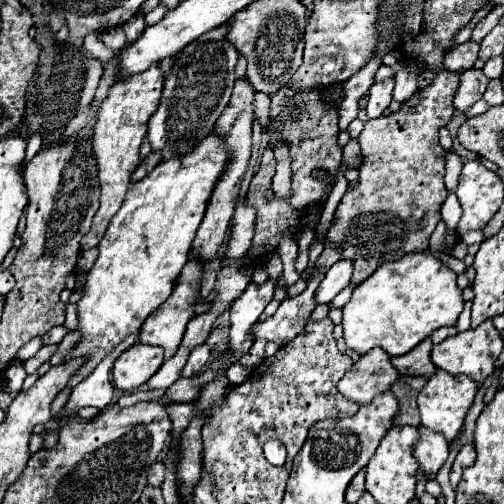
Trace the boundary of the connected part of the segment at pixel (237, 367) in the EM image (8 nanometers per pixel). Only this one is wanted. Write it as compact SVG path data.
M234 364L232 368L228 368L228 378L234 386L238 384L244 384L248 380L248 370L242 366L242 364Z

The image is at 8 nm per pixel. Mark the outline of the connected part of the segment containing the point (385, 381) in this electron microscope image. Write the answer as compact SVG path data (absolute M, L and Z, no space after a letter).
M372 348L372 352L360 356L342 376L338 390L356 404L368 404L374 396L390 390L396 380L398 372L392 366L390 356L382 348Z

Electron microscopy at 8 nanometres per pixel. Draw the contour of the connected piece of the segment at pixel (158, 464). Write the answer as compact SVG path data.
M156 460L156 462L150 466L150 470L148 470L148 484L150 484L150 486L160 486L160 484L164 482L164 470L166 470L164 462L162 462L162 460Z

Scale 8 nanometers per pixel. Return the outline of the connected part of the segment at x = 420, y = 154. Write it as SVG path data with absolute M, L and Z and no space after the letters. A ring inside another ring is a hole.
M442 68L436 72L434 80L426 88L418 90L412 98L402 102L398 112L380 116L376 120L368 120L364 124L364 130L358 136L364 154L364 164L358 170L360 184L344 194L336 210L336 222L330 226L326 238L326 244L342 244L344 248L342 258L356 258L352 276L354 284L360 284L386 260L400 260L404 254L410 252L428 252L428 240L436 224L440 222L440 206L448 196L448 190L444 186L446 150L438 142L438 130L448 126L450 120L454 118L452 100L458 86L460 86L460 74Z

